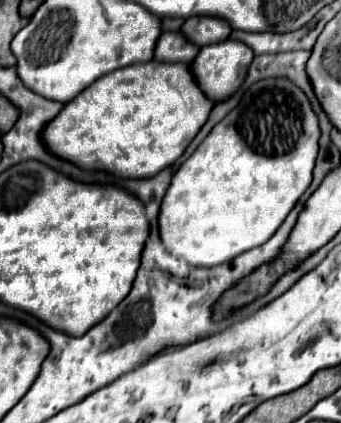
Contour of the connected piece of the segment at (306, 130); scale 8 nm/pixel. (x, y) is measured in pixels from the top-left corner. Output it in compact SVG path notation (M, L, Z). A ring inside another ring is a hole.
M278 77L278 79L262 79L254 85L248 87L248 91L244 93L244 97L240 99L240 103L218 123L214 125L214 129L208 133L208 137L198 145L198 149L192 153L192 157L188 157L180 169L174 173L172 183L166 191L166 197L162 201L162 209L160 209L160 235L162 241L166 243L166 249L172 255L178 255L180 259L186 259L188 263L194 265L202 265L202 267L210 267L210 265L218 265L224 263L226 259L232 259L234 255L240 255L242 251L248 251L250 247L262 245L266 239L270 239L270 235L274 235L274 231L284 223L286 215L292 211L292 207L296 205L296 201L302 197L302 193L308 189L308 185L312 183L312 169L318 157L318 139L320 139L320 125L318 125L318 115L314 113L306 93L296 87L290 79L286 77Z

